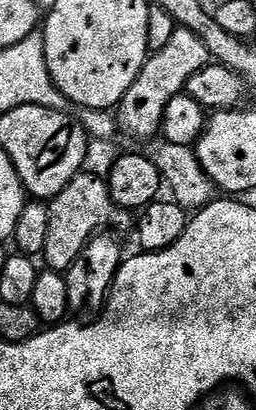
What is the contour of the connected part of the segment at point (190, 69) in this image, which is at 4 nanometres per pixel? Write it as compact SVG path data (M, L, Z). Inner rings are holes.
M177 27L174 37L162 49L151 52L142 65L134 85L126 89L122 101L118 104L118 127L132 139L152 139L161 134L160 126L166 113L166 105L174 101L174 97L185 94L190 77L213 62L210 49L190 29Z

